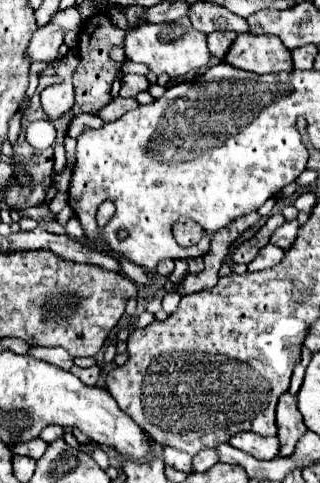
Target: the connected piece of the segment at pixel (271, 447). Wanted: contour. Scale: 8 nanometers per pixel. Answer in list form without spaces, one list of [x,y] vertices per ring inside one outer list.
[[[239,432],[235,436],[231,436],[229,444],[237,450],[243,450],[247,454],[251,454],[257,460],[273,460],[277,458],[277,436],[265,438],[265,436],[257,436],[253,432]]]

